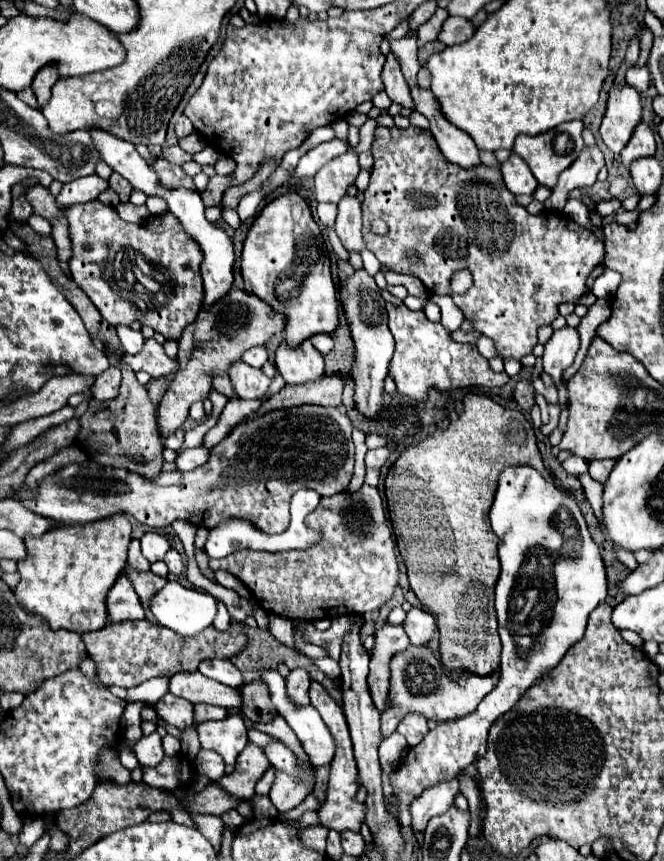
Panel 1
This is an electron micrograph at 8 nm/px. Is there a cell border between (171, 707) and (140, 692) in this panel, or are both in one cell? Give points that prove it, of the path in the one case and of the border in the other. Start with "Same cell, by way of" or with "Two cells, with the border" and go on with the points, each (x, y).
Two cells, with the border (153, 706), (156, 705), (156, 702), (158, 702), (160, 698), (163, 698), (169, 691)

